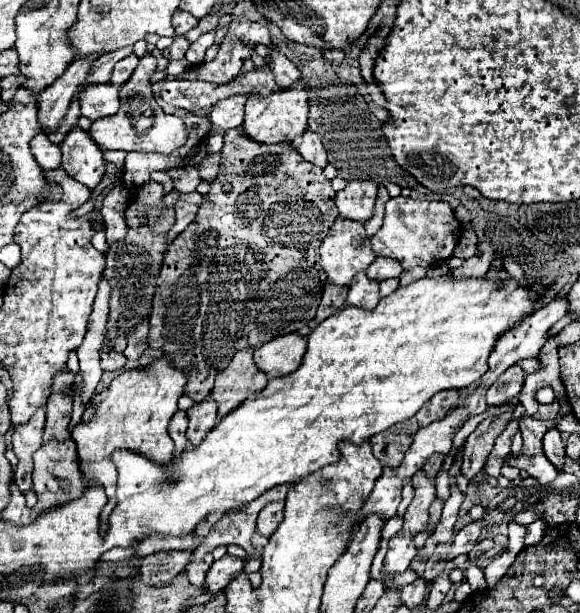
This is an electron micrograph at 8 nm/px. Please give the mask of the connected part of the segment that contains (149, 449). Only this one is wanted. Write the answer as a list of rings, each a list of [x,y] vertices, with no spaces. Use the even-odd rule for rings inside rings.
[[[156,359],[146,369],[120,373],[102,393],[98,393],[88,409],[84,411],[82,423],[74,427],[72,439],[78,447],[80,471],[86,485],[100,485],[108,495],[108,503],[100,515],[100,533],[108,531],[108,517],[116,507],[116,465],[112,463],[112,453],[116,449],[136,451],[154,463],[168,465],[172,461],[174,443],[168,437],[168,423],[178,411],[178,399],[184,389],[186,375],[166,359]]]

